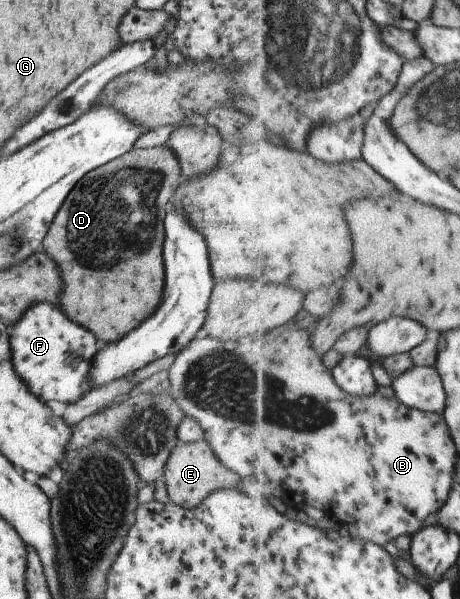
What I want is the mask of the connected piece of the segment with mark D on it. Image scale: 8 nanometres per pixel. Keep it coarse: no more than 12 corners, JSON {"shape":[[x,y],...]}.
{"shape":[[164,145],[83,176],[44,250],[101,345],[160,304]]}

